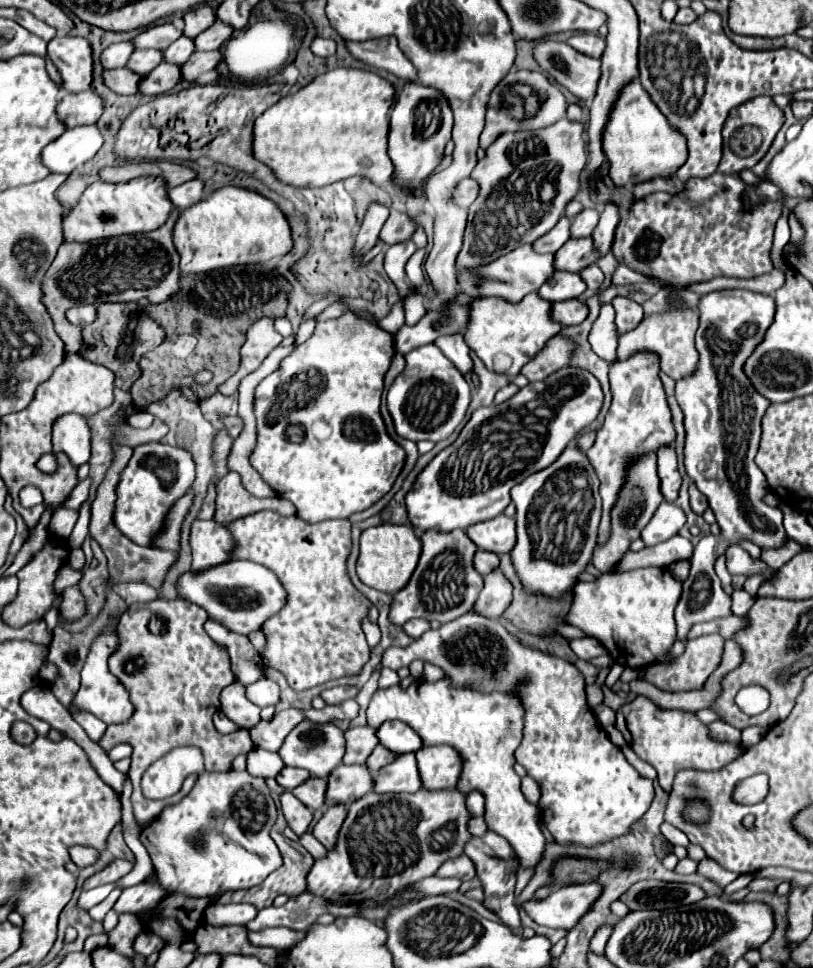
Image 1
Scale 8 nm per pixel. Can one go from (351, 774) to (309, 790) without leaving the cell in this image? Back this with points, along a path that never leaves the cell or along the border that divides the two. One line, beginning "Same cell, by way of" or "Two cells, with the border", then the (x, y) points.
Two cells, with the border (326, 778), (326, 803)

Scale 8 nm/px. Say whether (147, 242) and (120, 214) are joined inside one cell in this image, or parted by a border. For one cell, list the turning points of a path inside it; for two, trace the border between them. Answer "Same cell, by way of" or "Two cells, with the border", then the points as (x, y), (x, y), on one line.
Two cells, with the border (63, 242), (85, 243), (113, 236), (149, 233), (161, 227), (169, 219), (173, 208)

